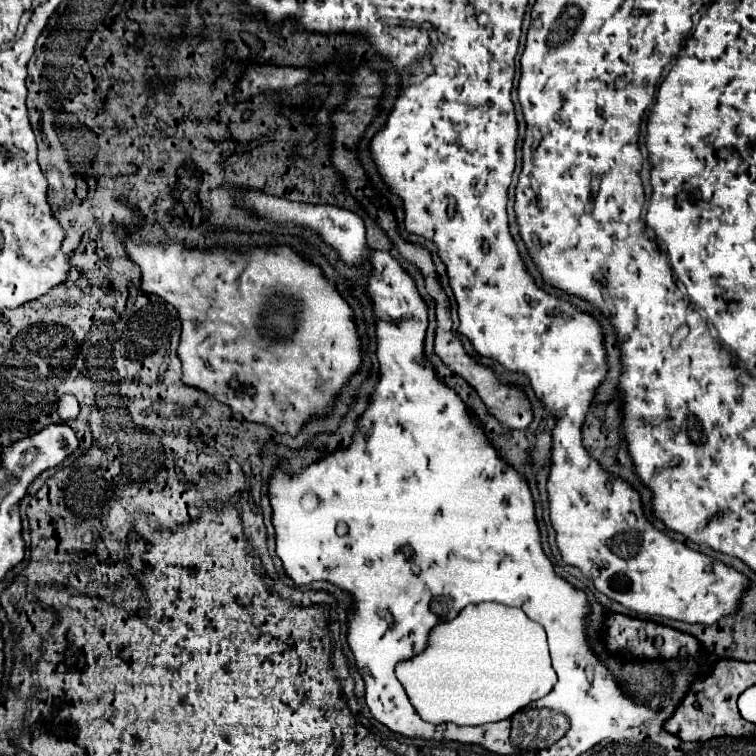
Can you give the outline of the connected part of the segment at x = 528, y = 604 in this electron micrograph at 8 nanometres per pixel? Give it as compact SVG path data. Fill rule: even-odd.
M372 252L370 260L372 276L368 294L376 306L376 356L382 376L374 400L358 420L358 432L348 450L336 450L324 456L300 476L288 476L280 470L274 472L270 504L274 510L276 552L286 574L298 586L326 580L340 586L356 600L350 614L348 644L354 652L358 672L366 682L366 704L378 722L402 736L480 744L494 754L512 754L514 746L508 736L508 720L482 726L424 722L394 674L396 664L420 654L428 646L432 628L456 618L464 606L500 602L522 608L526 616L544 626L548 644L552 646L552 664L560 676L580 676L584 668L600 668L604 672L600 656L588 646L586 618L590 614L590 604L582 590L576 590L554 572L552 562L544 554L526 478L504 462L484 434L482 422L470 416L462 398L444 384L434 364L424 356L428 304L416 290L412 276L386 252ZM338 522L348 524L348 536L336 536Z

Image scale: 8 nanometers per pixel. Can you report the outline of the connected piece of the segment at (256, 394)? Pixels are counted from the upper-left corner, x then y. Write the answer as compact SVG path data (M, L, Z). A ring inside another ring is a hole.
M130 236L124 240L128 258L140 266L142 272L142 292L156 294L178 310L182 322L182 334L178 344L178 358L182 362L182 382L186 386L198 388L220 404L232 408L248 422L264 424L274 428L278 434L296 436L302 426L314 416L326 416L334 398L340 396L348 380L360 370L360 338L354 324L354 312L348 302L340 296L336 286L324 278L322 268L302 258L290 246L270 246L252 248L248 252L236 254L228 248L184 248L184 244L172 240L164 244L136 244ZM272 296L294 298L302 304L302 314L298 320L298 330L286 342L272 340L266 342L256 322L262 318L264 300Z

